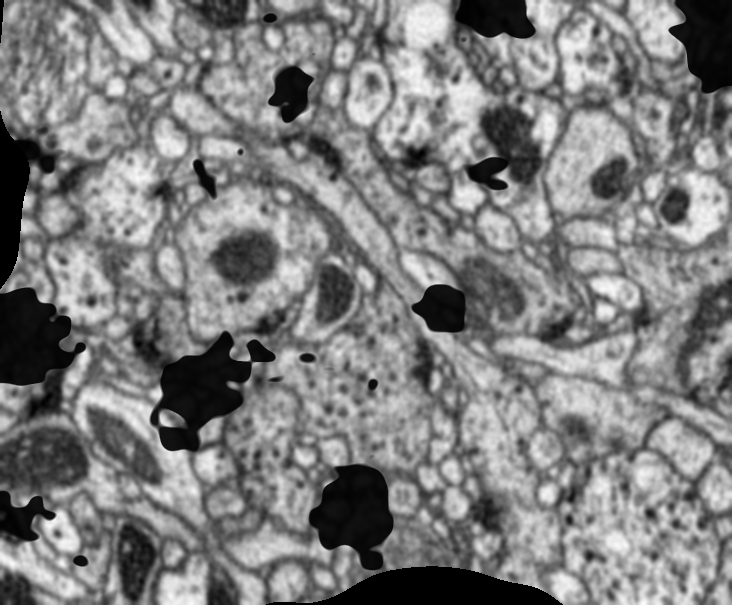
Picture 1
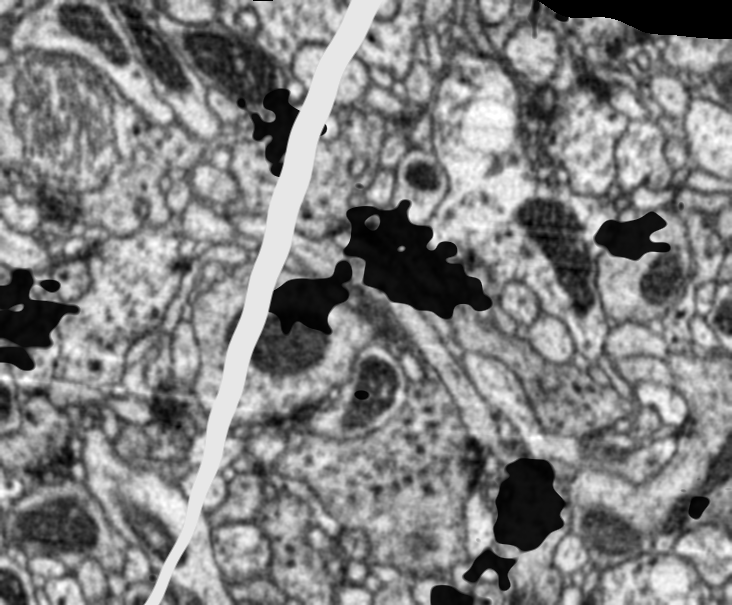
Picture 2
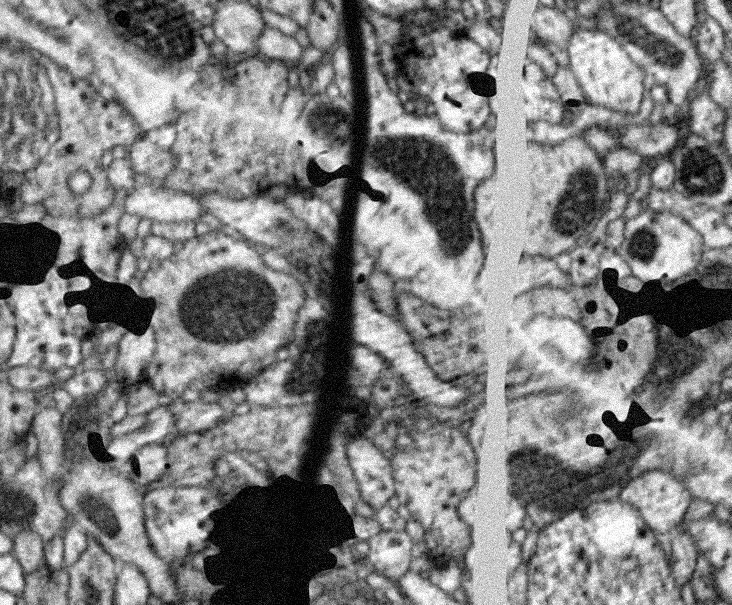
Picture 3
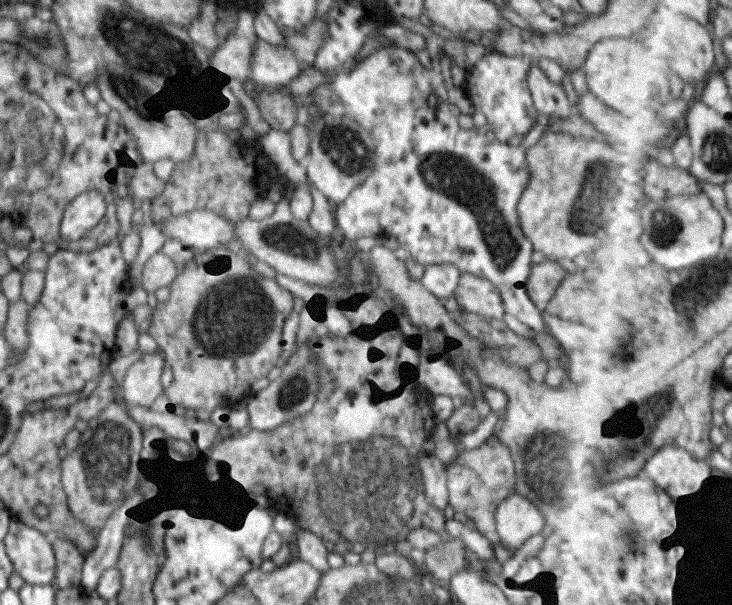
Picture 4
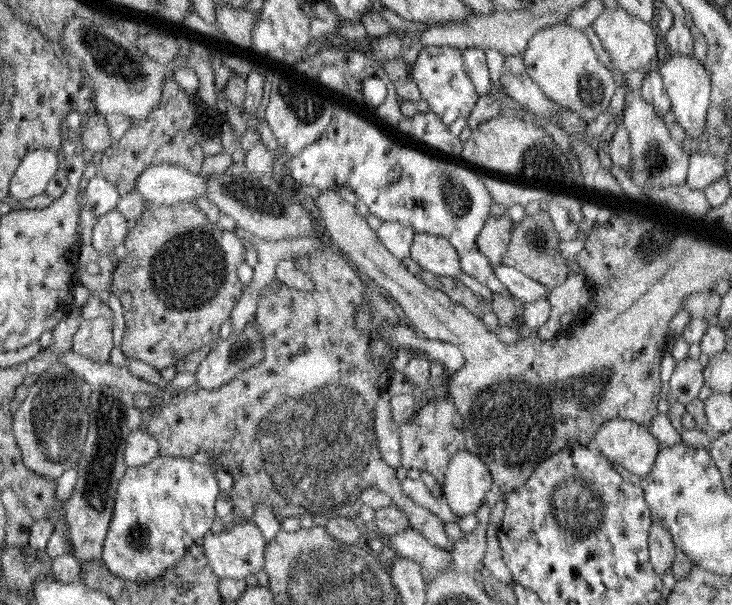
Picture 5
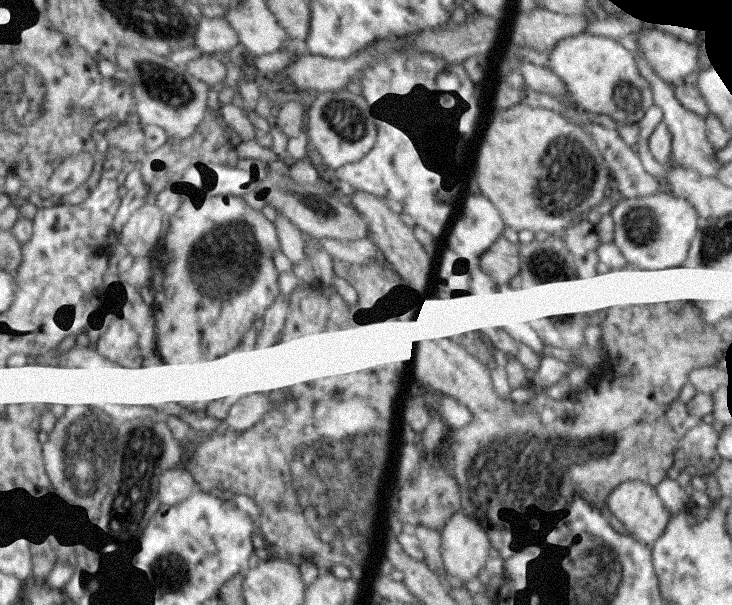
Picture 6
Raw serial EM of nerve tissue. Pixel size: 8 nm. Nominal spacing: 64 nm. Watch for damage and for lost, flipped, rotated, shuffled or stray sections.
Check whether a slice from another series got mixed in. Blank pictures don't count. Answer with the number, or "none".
none

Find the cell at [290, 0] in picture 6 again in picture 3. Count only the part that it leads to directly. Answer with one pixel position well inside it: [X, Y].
[322, 29]

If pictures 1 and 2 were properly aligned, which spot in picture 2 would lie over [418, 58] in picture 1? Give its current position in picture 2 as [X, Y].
[473, 154]

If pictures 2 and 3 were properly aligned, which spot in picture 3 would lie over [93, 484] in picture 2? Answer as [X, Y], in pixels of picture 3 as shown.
[39, 464]

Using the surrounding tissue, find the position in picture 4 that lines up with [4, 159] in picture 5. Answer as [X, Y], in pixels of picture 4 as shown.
[51, 204]

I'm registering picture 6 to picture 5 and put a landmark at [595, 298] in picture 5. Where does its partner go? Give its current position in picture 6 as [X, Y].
[608, 362]

